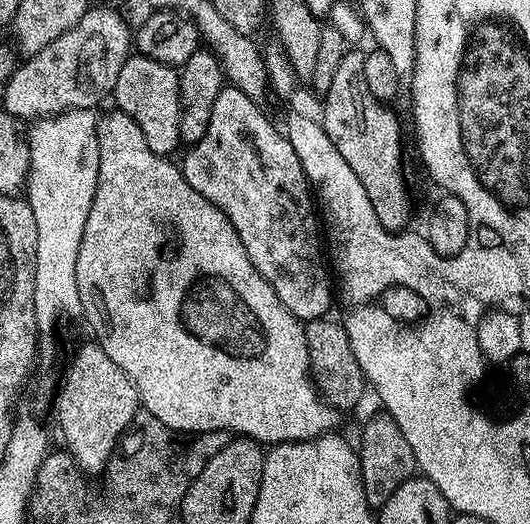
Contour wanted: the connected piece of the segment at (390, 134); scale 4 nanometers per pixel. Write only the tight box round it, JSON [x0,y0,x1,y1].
[321,48,411,232]

